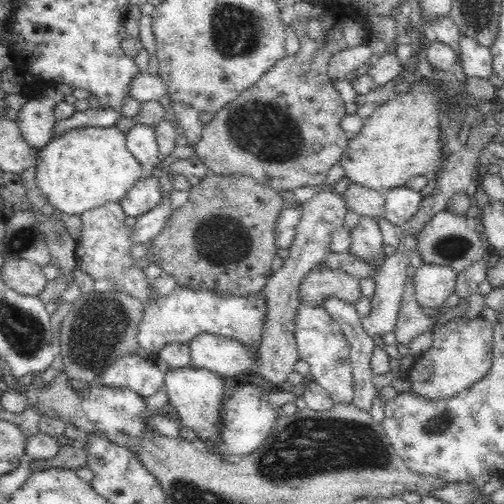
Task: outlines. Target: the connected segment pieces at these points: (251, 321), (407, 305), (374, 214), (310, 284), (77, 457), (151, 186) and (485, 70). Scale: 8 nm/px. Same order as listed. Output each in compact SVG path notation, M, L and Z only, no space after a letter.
M176 286L166 296L158 297L150 306L146 307L144 318L139 325L137 342L139 347L152 355L159 353L166 344L189 344L194 336L207 333L238 340L242 345L259 353L266 320L267 301L263 290L254 293L254 296L223 296L222 293L216 293L214 290Z
M407 277L403 288L397 324L393 330L400 345L408 346L418 335L437 327L437 316L426 316L415 300L413 278Z
M351 182L345 192L347 208L359 216L377 219L384 217L385 195L383 192Z
M325 260L315 265L300 282L300 304L324 306L326 298L338 298L354 305L362 295L360 283L343 270L328 268Z
M82 435L71 440L66 446L62 445L59 454L46 460L33 460L30 464L32 471L36 469L63 468L77 470L86 467L87 442Z
M152 174L137 180L126 196L119 200L126 216L140 216L152 210L161 201L163 195L158 181L159 177L154 177Z
M460 31L461 64L465 76L476 76L482 80L490 80L493 72L493 58L489 47L478 44Z

